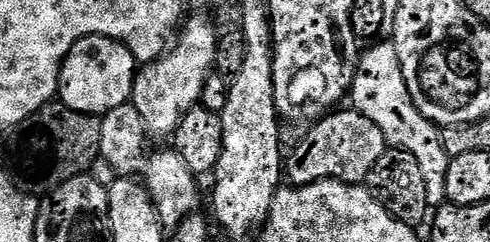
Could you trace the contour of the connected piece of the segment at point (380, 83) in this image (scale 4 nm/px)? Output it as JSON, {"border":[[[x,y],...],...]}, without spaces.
{"border":[[[392,43],[374,45],[358,58],[358,70],[348,94],[353,108],[364,114],[380,131],[384,131],[387,146],[408,151],[408,155],[416,155],[416,163],[420,163],[420,171],[424,175],[424,183],[428,191],[428,203],[431,207],[447,204],[446,180],[450,156],[444,151],[442,129],[435,125],[412,103],[412,95],[408,91],[408,83],[404,83],[404,71],[400,67],[400,55],[396,55],[396,47]]]}

